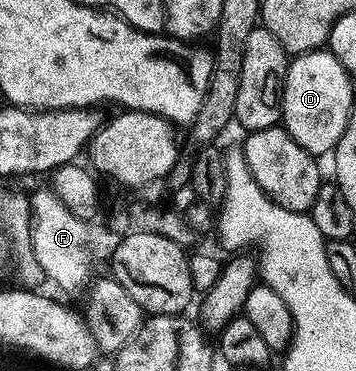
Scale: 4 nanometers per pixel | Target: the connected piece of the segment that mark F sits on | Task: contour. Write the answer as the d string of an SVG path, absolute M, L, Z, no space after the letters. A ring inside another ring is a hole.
M51 188L40 190L32 197L33 243L35 261L41 265L45 276L66 293L78 293L93 280L90 231L79 214L63 203Z

